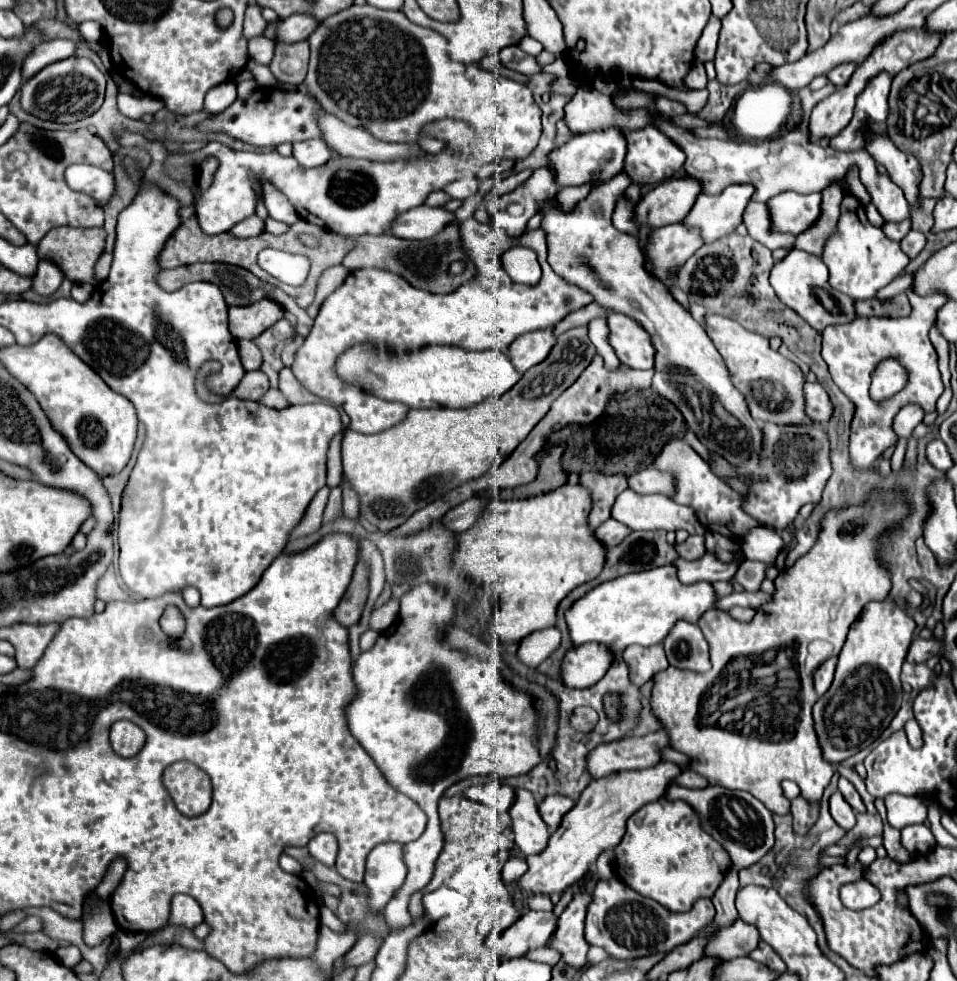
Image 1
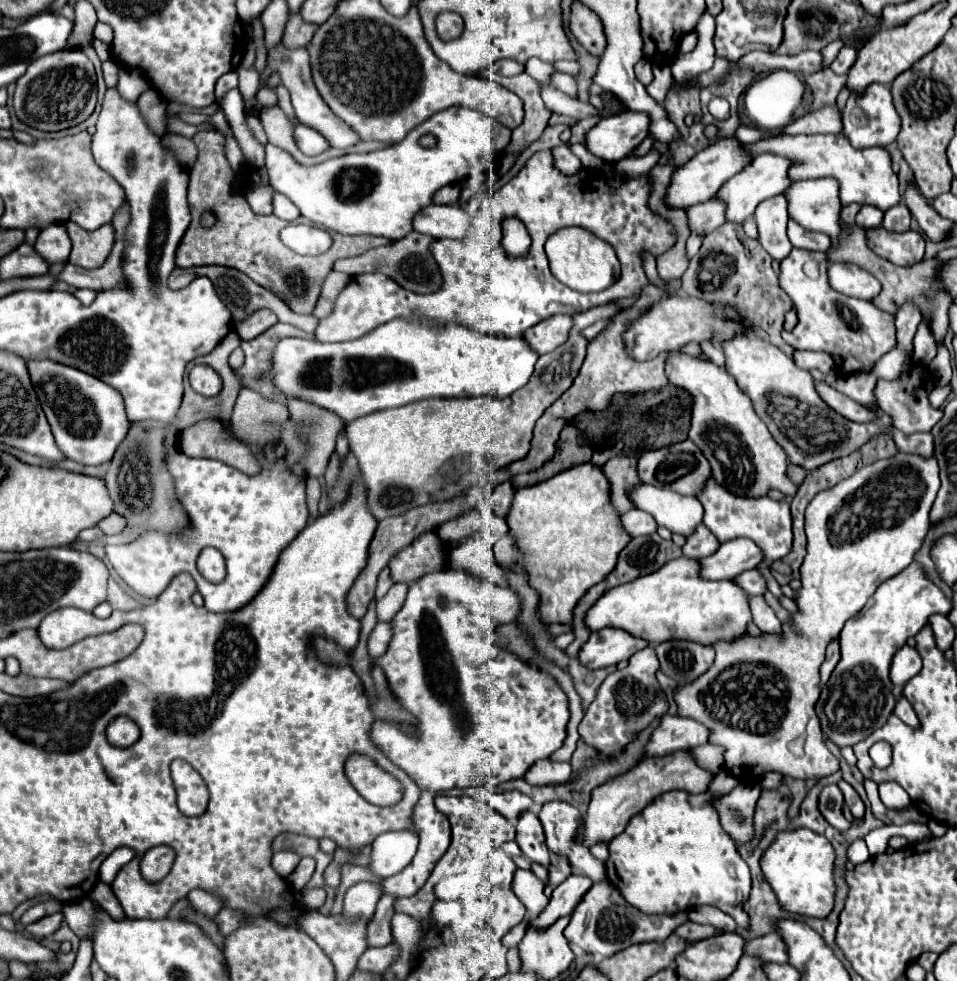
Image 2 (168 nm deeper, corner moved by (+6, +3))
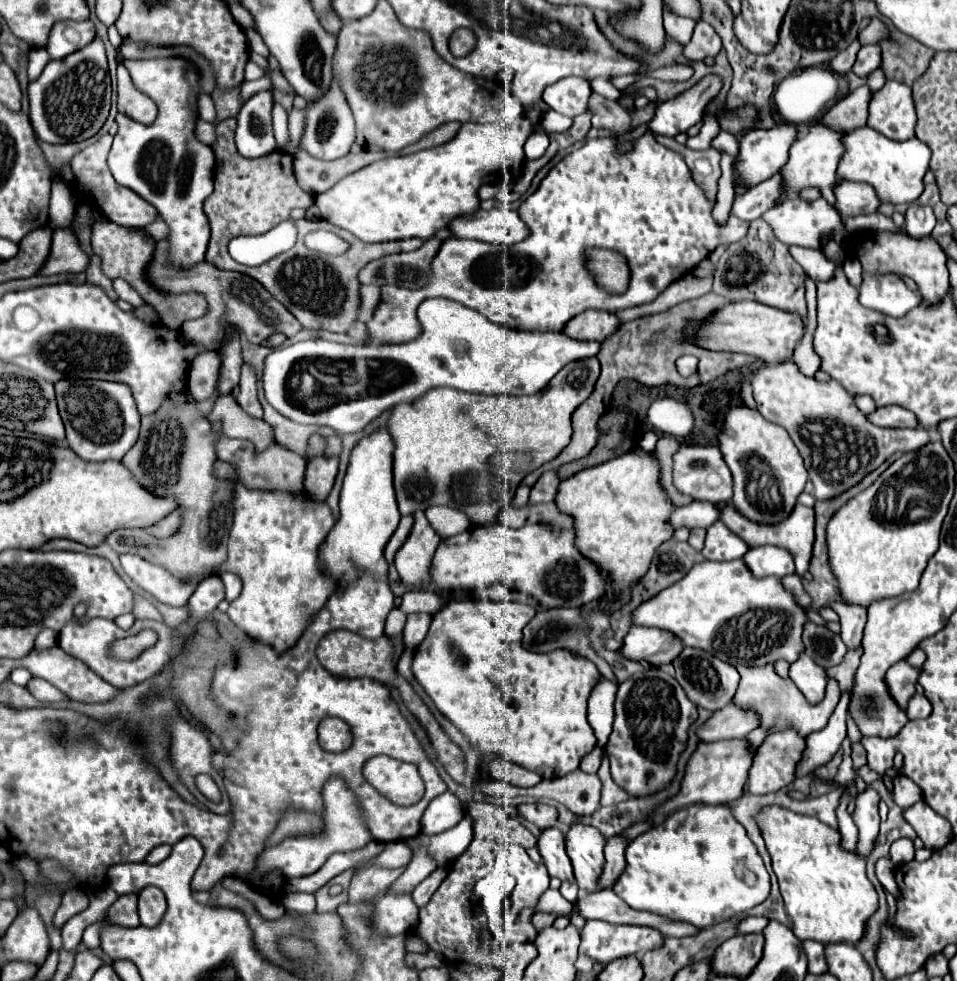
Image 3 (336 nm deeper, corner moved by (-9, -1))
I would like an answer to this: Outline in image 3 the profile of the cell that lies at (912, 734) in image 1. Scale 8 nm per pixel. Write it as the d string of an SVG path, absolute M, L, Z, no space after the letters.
M917 692L917 694L909 700L907 716L909 716L911 720L915 720L915 718L927 718L929 714L931 714L931 704L929 704L929 700L925 698L925 694Z

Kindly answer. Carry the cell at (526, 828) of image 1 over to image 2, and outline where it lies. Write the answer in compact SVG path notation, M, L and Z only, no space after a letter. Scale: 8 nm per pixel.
M524 812L516 826L516 842L520 850L536 864L542 864L548 868L550 864L550 850L544 842L544 830L540 820L532 812Z

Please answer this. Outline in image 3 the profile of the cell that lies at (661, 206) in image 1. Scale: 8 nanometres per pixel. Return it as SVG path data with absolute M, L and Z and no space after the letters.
M777 124L771 130L749 130L745 136L739 140L739 152L733 160L733 170L739 172L741 186L743 188L753 188L755 184L767 180L769 176L775 176L779 168L787 162L787 152L791 144L795 142L797 128L791 124Z

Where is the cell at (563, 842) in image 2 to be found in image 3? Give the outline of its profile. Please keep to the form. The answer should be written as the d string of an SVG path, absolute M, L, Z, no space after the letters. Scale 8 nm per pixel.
M571 824L565 834L567 856L571 858L575 880L581 890L595 892L599 890L597 878L605 864L603 848L607 838L593 826L587 824Z

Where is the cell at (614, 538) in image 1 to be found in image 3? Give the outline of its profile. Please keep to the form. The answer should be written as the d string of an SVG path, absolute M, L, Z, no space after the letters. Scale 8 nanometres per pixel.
M691 502L689 506L673 510L669 524L677 530L681 526L685 528L709 528L715 520L719 520L719 510L711 502Z

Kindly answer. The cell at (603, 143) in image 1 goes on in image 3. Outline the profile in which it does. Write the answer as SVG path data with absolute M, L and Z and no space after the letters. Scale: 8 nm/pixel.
M709 74L691 90L659 104L653 120L647 124L649 132L661 136L677 136L681 132L687 132L691 126L701 122L703 108L711 102L711 98L719 92L719 88L721 88L719 76Z

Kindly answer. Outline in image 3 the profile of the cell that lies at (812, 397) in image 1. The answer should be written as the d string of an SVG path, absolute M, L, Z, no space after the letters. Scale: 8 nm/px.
M883 406L877 408L875 412L867 414L867 420L875 426L883 426L883 428L917 428L917 420L915 416L911 416L911 412L907 412L905 408L899 406Z

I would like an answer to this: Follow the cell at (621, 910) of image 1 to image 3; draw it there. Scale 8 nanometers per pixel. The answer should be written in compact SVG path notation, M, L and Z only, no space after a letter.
M587 920L581 930L579 952L601 964L623 956L641 956L651 948L663 946L665 936L651 926L611 924L605 920Z

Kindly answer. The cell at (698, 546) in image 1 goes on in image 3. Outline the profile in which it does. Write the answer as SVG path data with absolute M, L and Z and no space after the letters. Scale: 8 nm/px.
M717 520L711 528L707 528L701 554L707 560L737 560L743 556L743 552L747 552L747 548L749 546L739 536L735 536L725 524Z

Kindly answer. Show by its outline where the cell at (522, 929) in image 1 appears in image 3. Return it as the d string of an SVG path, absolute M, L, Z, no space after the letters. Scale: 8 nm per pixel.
M613 836L607 840L605 866L603 866L603 872L599 876L599 888L601 890L611 890L615 880L621 876L621 872L625 868L625 856L623 856L625 846L627 846L627 842L621 836Z

